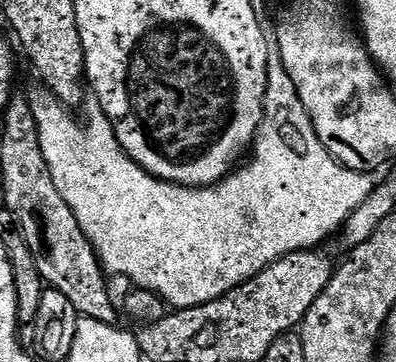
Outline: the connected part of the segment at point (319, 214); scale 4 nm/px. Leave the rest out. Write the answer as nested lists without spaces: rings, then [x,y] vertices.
[[[287,71],[268,74],[264,122],[256,135],[252,162],[250,157],[247,164],[229,173],[223,181],[203,187],[176,185],[147,173],[120,146],[115,128],[107,117],[97,115],[89,125],[83,125],[67,104],[56,104],[60,105],[48,105],[39,110],[38,120],[40,146],[54,181],[58,183],[58,191],[62,191],[66,203],[72,205],[78,223],[92,241],[105,270],[109,274],[129,277],[133,286],[154,291],[173,310],[210,303],[258,276],[266,266],[287,253],[316,249],[319,241],[326,240],[335,229],[337,232],[348,216],[361,209],[378,188],[377,182],[372,182],[371,172],[347,169],[328,150]]]

